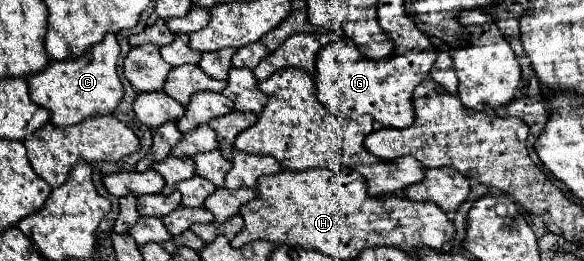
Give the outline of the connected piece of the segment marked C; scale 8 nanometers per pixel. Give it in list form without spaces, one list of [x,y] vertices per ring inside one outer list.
[[[107,33],[101,45],[91,45],[81,57],[73,61],[49,61],[41,73],[27,77],[29,97],[51,113],[51,123],[57,127],[81,123],[83,119],[97,113],[109,115],[123,99],[123,85],[117,75],[117,57],[119,43],[113,33]]]

